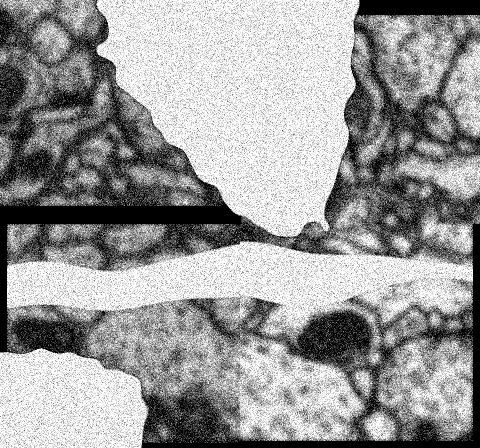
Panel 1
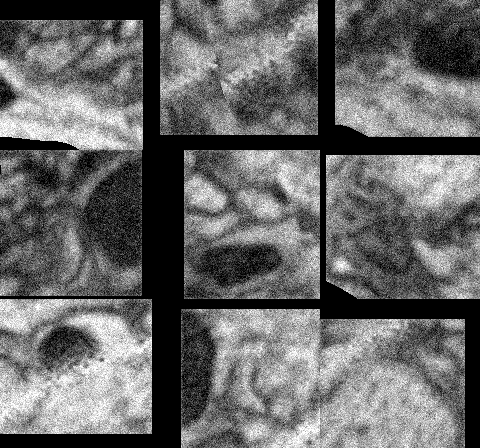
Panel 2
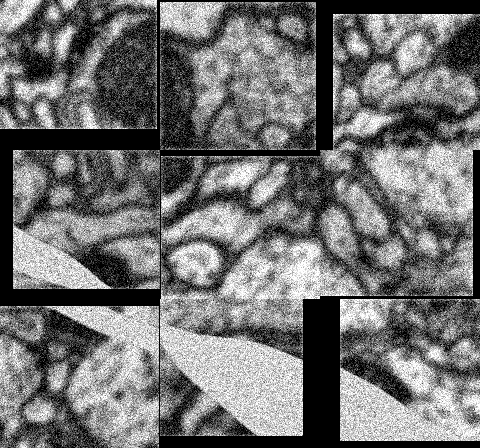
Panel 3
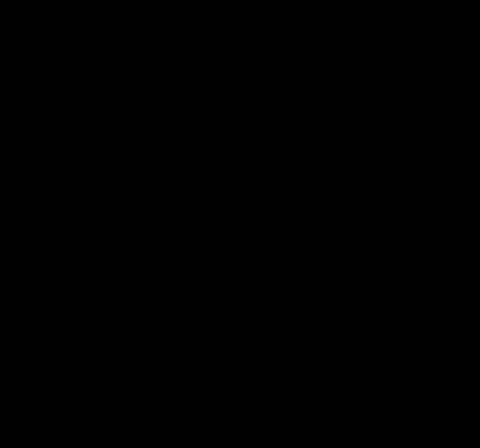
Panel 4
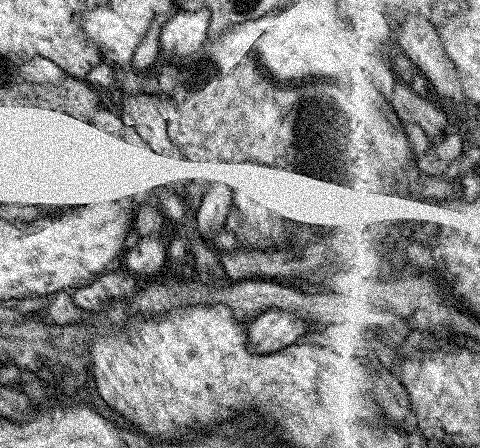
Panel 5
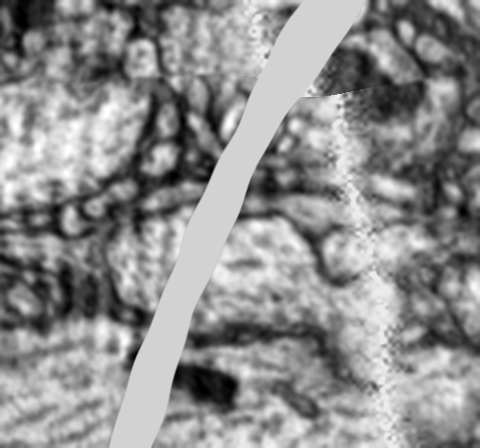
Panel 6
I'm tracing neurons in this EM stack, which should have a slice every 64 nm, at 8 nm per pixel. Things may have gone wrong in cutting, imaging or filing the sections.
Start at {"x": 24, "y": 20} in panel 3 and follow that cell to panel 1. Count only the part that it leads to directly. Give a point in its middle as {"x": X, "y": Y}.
{"x": 438, "y": 121}

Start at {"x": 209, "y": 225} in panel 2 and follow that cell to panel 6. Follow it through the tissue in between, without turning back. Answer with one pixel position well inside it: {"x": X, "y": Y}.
{"x": 71, "y": 223}

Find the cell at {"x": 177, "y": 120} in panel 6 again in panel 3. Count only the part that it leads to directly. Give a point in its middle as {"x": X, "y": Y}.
{"x": 347, "y": 149}

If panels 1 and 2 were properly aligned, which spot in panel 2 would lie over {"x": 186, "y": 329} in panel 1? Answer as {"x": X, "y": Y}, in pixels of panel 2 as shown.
{"x": 360, "y": 404}

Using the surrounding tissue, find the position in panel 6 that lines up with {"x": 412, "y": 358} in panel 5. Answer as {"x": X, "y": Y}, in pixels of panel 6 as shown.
{"x": 454, "y": 278}

